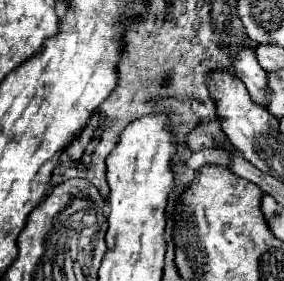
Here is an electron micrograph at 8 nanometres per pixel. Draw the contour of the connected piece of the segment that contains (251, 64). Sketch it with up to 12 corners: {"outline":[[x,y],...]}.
{"outline":[[243,48],[233,64],[255,104],[263,106],[267,72]]}

